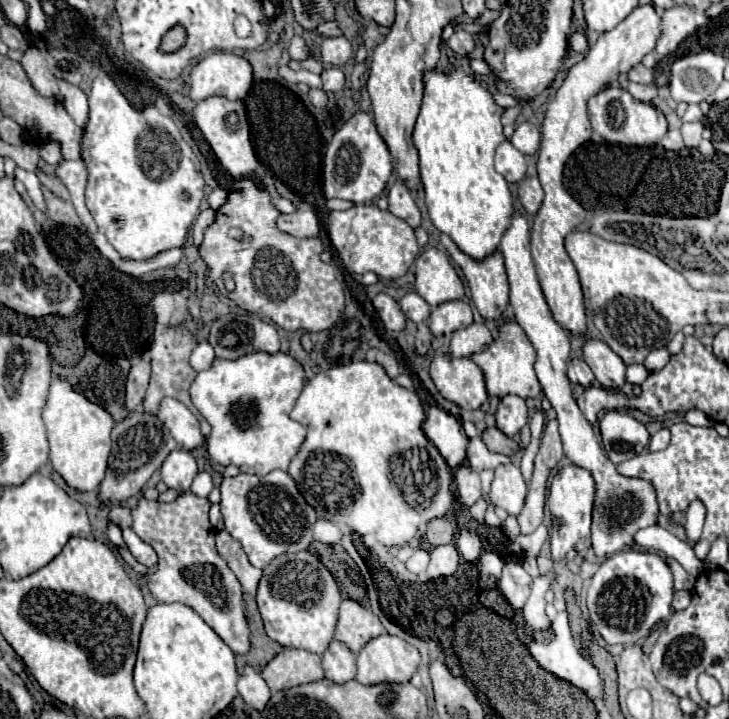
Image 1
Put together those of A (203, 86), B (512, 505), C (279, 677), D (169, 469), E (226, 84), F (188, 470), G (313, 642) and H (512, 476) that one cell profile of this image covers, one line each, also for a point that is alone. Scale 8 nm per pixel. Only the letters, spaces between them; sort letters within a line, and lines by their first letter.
A E
B H
C
D F
G

